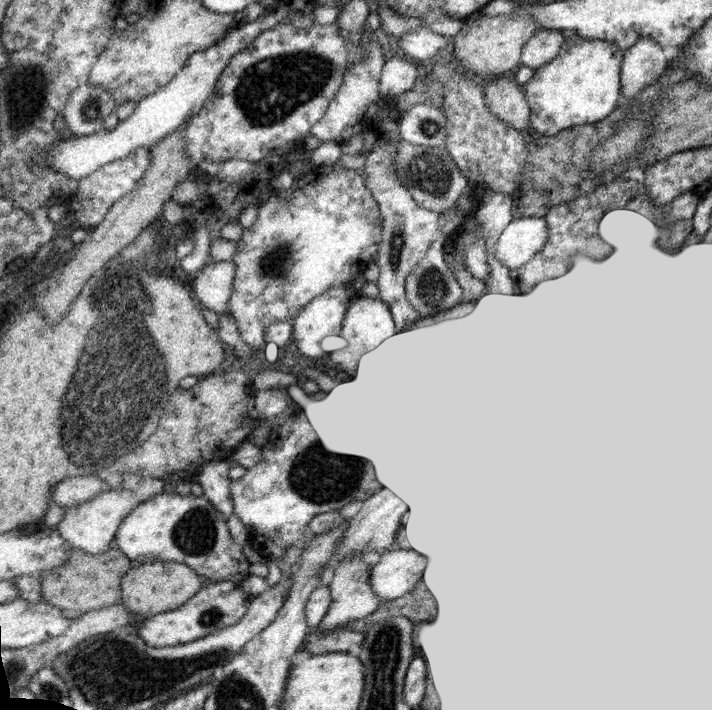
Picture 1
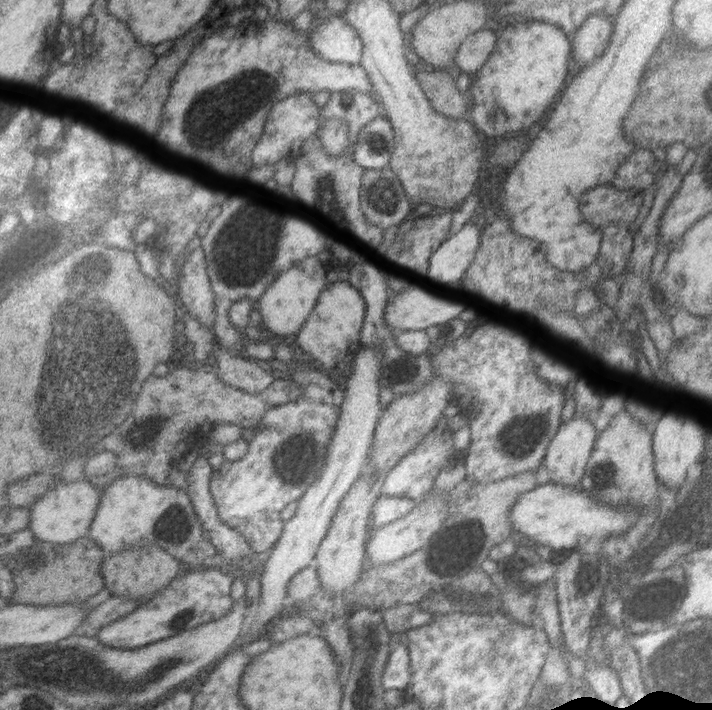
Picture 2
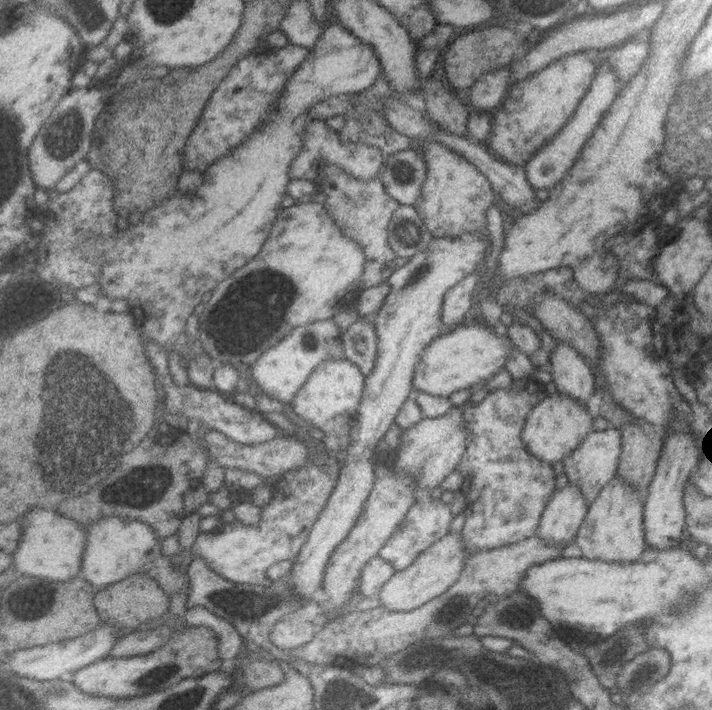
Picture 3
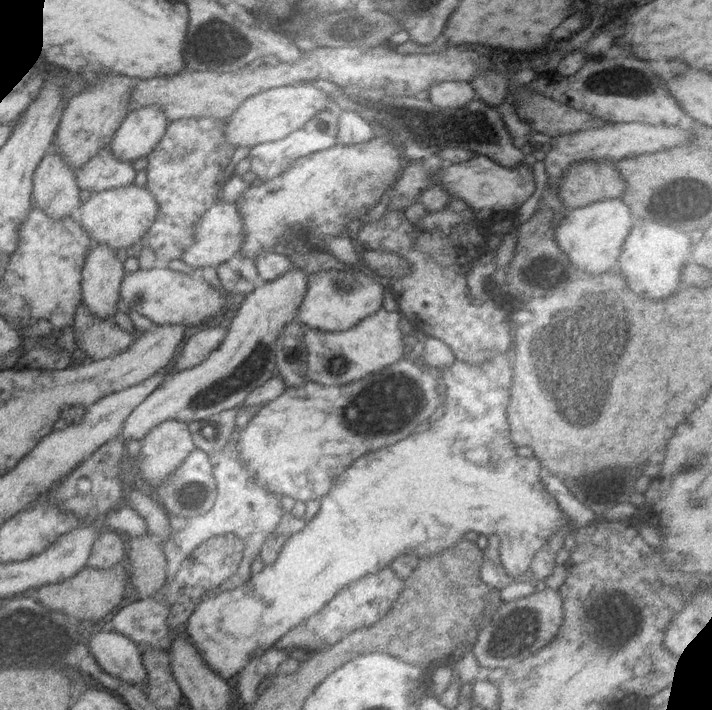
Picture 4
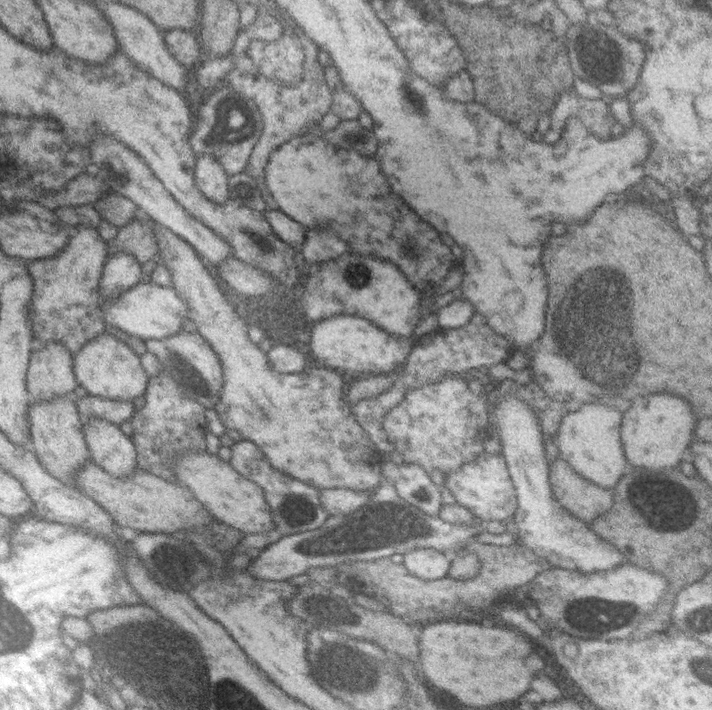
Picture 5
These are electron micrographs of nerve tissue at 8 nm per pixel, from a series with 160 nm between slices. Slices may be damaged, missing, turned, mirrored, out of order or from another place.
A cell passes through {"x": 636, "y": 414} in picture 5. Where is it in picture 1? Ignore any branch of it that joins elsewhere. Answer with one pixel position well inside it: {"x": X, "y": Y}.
{"x": 91, "y": 527}

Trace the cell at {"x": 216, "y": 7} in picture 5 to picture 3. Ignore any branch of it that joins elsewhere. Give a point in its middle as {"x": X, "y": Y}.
{"x": 443, "y": 109}

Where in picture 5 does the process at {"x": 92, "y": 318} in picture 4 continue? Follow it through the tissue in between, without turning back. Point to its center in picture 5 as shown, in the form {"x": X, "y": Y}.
{"x": 138, "y": 237}

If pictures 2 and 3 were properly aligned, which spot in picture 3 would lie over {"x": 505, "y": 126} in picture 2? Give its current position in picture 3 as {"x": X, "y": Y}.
{"x": 527, "y": 159}

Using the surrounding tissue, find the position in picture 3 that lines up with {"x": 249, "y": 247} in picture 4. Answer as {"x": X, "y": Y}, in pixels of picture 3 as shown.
{"x": 429, "y": 426}

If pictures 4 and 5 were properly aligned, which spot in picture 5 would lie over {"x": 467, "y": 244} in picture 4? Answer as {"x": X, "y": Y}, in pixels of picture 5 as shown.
{"x": 462, "y": 421}

